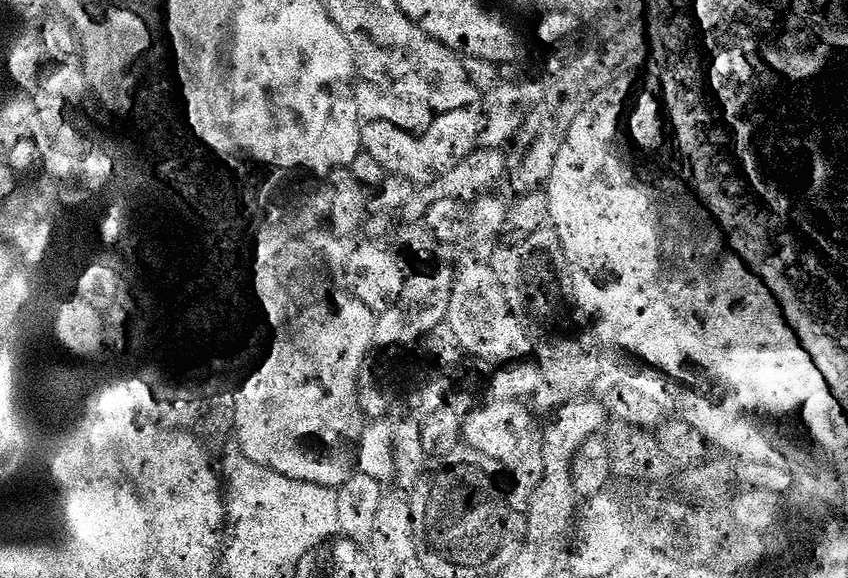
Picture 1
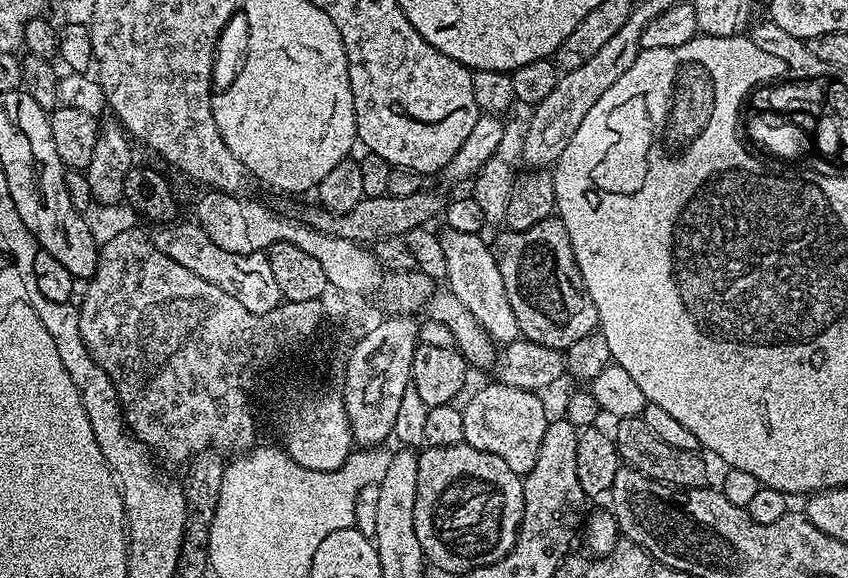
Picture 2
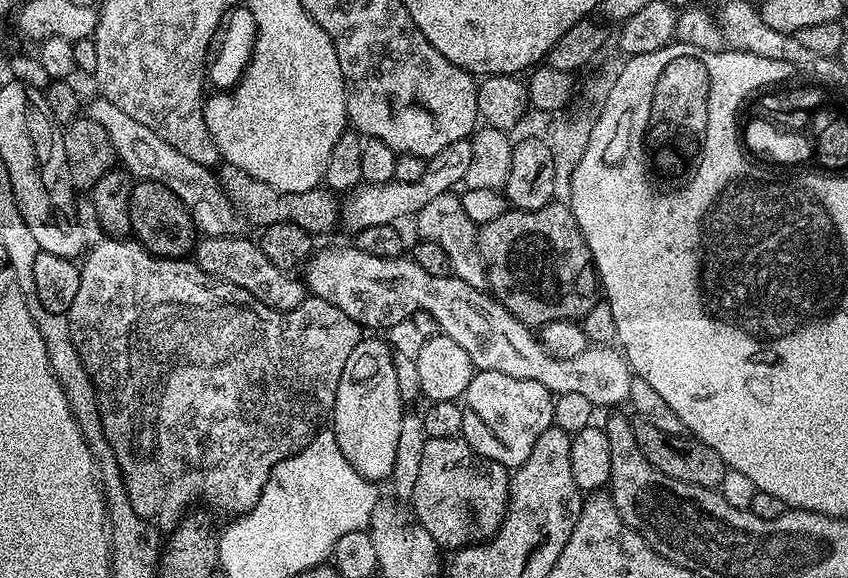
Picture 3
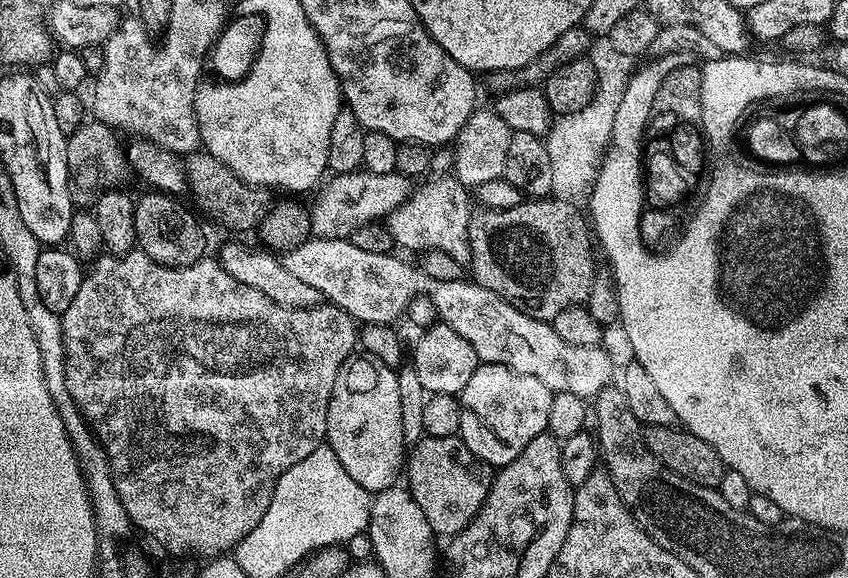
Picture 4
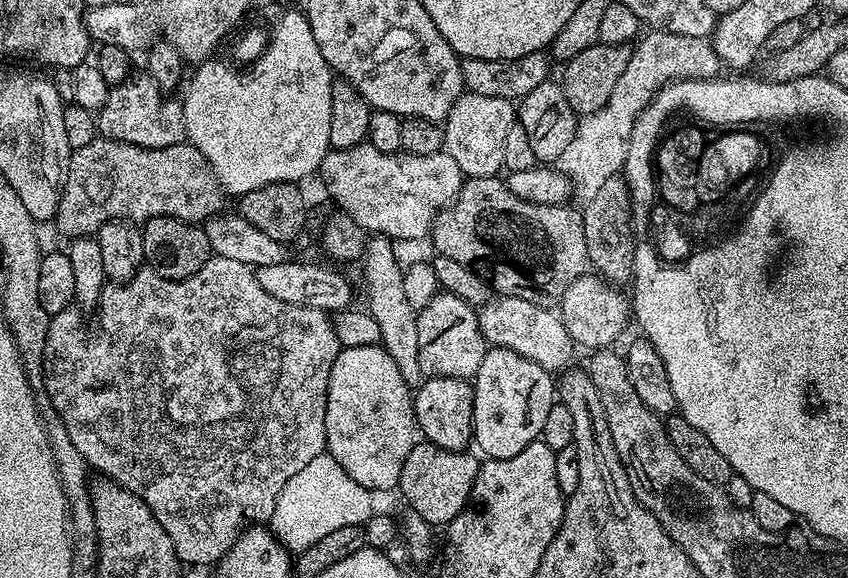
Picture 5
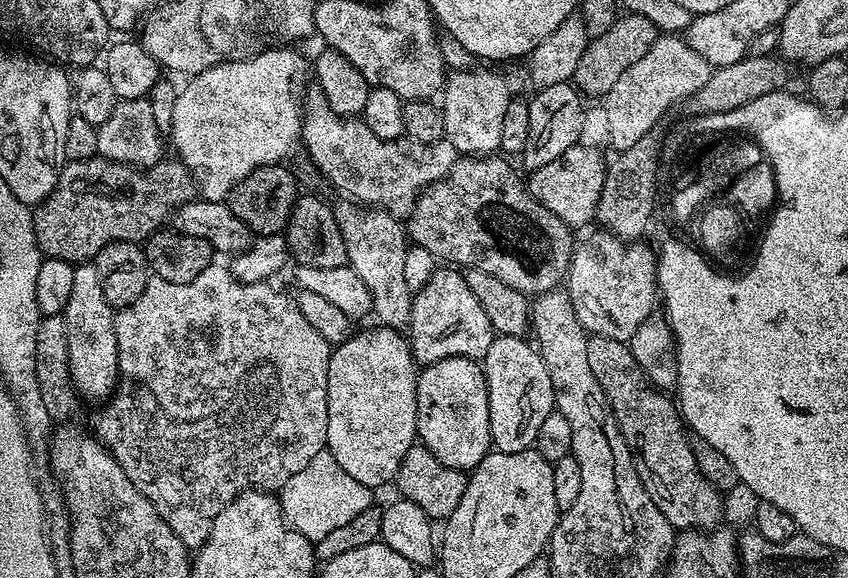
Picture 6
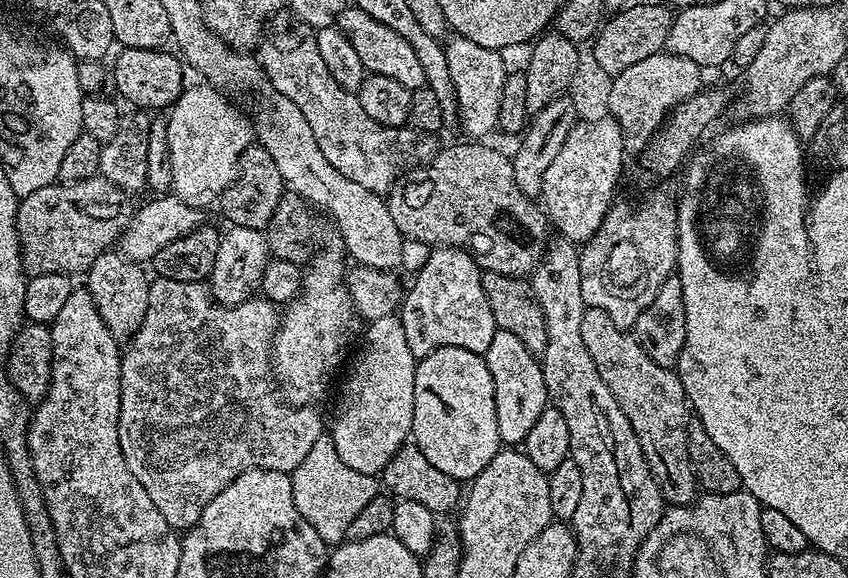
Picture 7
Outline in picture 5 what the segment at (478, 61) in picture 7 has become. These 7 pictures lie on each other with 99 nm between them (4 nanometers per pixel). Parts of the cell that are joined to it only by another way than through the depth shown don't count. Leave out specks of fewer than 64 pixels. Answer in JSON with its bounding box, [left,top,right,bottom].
[442,91,518,177]

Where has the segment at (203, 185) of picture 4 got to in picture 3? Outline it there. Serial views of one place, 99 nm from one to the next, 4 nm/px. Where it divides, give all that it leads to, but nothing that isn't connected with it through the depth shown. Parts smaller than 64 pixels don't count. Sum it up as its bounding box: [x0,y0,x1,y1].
[218,163,341,238]

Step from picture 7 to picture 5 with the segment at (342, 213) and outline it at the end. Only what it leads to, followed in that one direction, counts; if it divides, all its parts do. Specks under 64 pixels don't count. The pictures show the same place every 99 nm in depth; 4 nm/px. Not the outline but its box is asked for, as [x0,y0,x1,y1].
[362,235,421,382]

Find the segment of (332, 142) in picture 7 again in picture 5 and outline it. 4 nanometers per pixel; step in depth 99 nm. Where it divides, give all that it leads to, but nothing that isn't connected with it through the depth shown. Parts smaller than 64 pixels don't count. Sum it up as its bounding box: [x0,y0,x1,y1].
[318,142,466,234]

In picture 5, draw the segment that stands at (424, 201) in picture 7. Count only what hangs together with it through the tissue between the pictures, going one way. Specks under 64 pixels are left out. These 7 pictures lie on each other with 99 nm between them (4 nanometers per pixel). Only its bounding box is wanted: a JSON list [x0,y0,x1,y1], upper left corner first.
[430,175,589,306]

